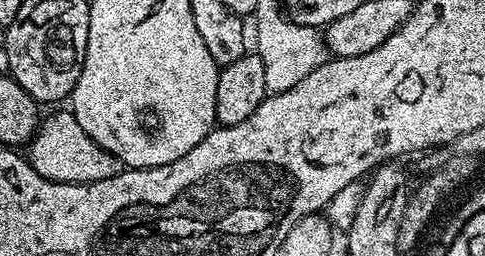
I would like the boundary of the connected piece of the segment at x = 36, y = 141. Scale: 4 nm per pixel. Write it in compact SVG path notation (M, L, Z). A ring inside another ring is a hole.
M69 109L57 111L54 115L46 114L42 118L36 135L28 144L27 158L29 164L52 183L94 183L115 177L123 170L123 164L116 157L83 133L83 125L79 125Z

